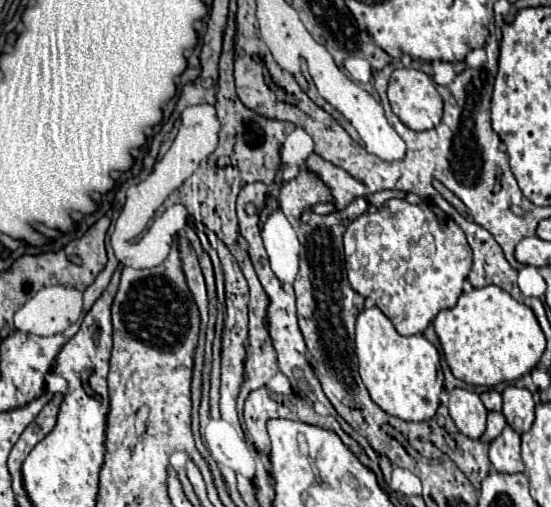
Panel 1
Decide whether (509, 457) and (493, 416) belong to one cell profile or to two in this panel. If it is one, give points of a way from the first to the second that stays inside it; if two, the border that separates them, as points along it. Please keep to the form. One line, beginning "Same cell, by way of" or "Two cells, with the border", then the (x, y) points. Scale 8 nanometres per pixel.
Two cells, with the border (489, 442), (492, 441), (492, 439), (495, 439), (498, 435), (500, 435), (500, 433), (504, 430), (504, 427), (506, 427), (507, 424)

